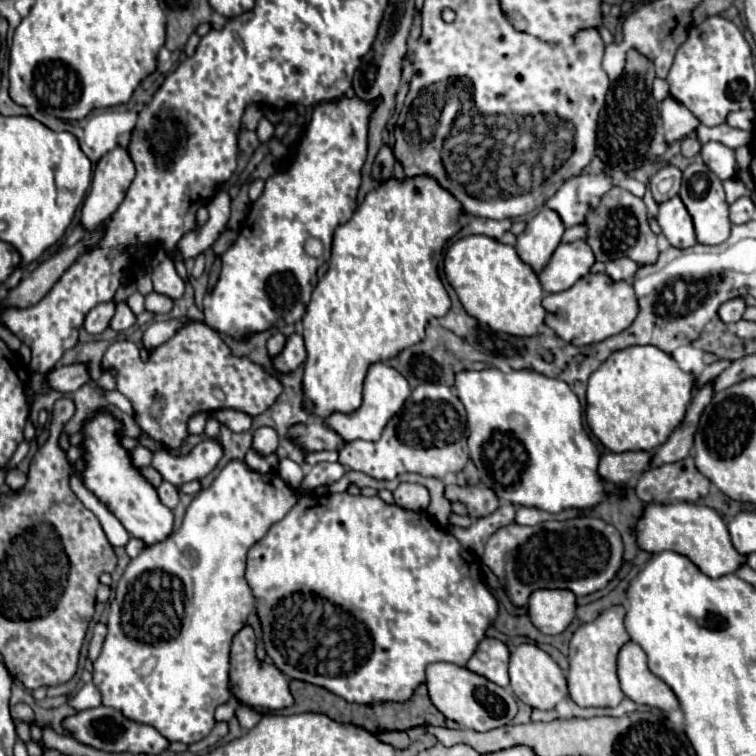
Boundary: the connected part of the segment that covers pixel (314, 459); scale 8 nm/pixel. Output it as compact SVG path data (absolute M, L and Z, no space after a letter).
M324 450L315 453L308 453L305 457L305 461L310 465L315 465L320 462L337 462L338 452Z

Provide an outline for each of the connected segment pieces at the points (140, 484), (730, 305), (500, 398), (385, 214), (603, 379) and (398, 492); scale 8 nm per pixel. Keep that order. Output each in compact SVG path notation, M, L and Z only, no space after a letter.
M98 409L82 423L80 433L84 447L82 459L86 461L86 467L82 471L84 487L90 489L116 515L116 519L126 527L132 537L142 539L146 545L164 541L172 531L174 515L158 499L152 483L140 473L138 467L132 465L130 451L122 447L122 421L114 417L108 409Z
M730 299L730 301L726 301L724 305L720 305L718 315L720 315L720 319L722 319L724 323L730 325L730 323L738 323L738 321L742 319L744 309L746 309L744 299Z
M482 369L458 371L454 387L468 413L468 447L470 457L480 471L480 481L494 489L502 501L558 513L570 507L594 507L606 499L606 483L600 481L596 473L600 459L598 449L582 427L580 401L564 381L544 377L530 369L510 373L502 373L500 369Z
M416 175L414 179L394 177L390 183L382 183L382 187L366 195L348 223L336 227L330 267L312 291L312 301L302 319L302 337L308 353L302 381L304 403L314 415L326 417L332 411L350 413L358 409L368 365L386 361L398 355L398 351L422 341L428 319L446 315L450 297L438 275L438 263L448 239L456 235L456 217L462 217L458 199L436 179L430 179L430 175Z
M650 345L626 347L610 355L610 359L606 359L606 363L602 363L602 367L598 367L594 375L590 375L586 391L586 421L592 433L600 439L600 443L614 453L652 451L660 447L674 431L674 427L684 419L692 395L694 377L690 373L684 373L668 353Z
M400 483L392 495L394 495L396 505L400 505L402 509L410 509L410 511L424 511L430 503L428 489L418 483Z

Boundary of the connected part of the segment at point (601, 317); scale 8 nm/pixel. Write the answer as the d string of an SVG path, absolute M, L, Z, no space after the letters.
M590 273L578 279L574 287L546 295L542 305L548 311L546 325L552 327L566 343L574 343L576 347L600 343L602 339L618 335L638 317L638 299L632 283L614 281L606 273Z

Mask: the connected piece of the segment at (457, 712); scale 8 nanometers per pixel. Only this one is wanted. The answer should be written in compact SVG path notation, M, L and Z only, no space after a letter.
M432 663L426 667L426 687L428 695L434 703L434 707L446 715L446 719L452 719L460 723L460 727L476 729L476 731L488 731L494 727L510 725L518 707L512 697L510 689L498 687L496 683L488 681L486 677L472 673L466 667L458 667L454 663Z

